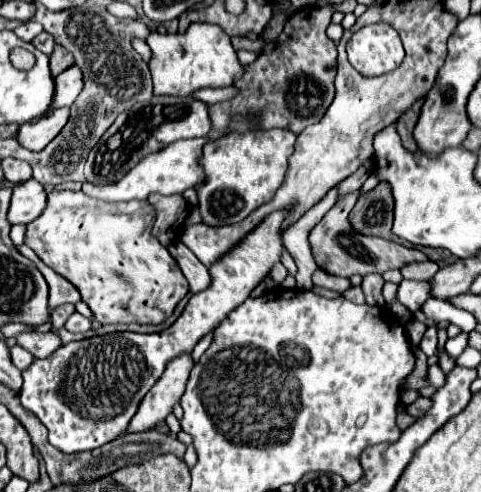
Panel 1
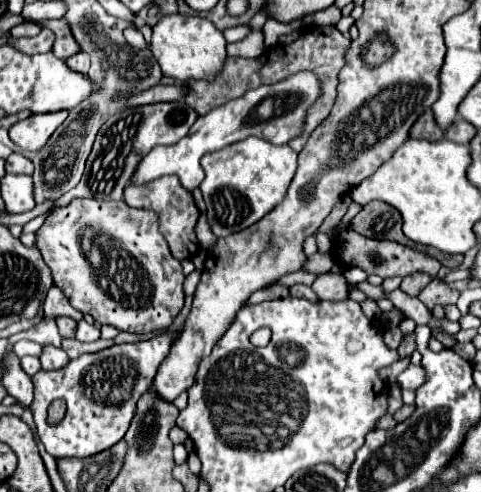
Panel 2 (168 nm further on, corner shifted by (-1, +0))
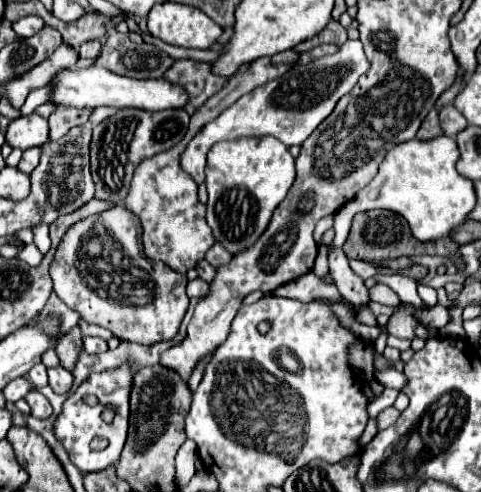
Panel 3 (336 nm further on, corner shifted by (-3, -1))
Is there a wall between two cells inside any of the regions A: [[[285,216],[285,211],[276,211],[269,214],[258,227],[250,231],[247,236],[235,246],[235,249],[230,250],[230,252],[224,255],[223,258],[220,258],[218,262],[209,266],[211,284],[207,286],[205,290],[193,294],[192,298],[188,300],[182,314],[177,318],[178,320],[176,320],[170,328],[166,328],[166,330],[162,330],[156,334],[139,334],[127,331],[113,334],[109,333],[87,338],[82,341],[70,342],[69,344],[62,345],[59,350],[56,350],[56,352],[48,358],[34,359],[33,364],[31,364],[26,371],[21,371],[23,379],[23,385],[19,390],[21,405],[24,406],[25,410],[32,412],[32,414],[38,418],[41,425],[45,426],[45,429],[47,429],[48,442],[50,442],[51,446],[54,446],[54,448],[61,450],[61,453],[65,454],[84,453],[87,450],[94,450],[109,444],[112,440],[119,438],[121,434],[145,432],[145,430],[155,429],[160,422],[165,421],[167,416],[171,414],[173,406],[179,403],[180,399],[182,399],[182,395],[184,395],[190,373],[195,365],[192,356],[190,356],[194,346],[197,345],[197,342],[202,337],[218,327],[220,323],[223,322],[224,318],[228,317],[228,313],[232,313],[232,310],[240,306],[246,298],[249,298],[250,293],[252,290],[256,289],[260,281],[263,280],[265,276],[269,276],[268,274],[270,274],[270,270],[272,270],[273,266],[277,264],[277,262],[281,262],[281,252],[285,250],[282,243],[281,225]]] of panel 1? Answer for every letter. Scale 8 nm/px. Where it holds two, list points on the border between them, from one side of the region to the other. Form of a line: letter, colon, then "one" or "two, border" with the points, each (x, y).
A: two, border (189, 353), (181, 353), (166, 366), (139, 402), (135, 414), (126, 426), (126, 432)

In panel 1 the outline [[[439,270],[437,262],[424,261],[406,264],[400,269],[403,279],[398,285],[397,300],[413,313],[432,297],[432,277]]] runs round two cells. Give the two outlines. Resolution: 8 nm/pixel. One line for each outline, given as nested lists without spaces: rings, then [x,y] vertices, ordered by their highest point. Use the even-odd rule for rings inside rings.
[[[424,261],[424,262],[412,262],[411,264],[406,264],[400,269],[403,279],[414,280],[414,281],[428,281],[439,270],[437,262],[434,261]]]
[[[402,279],[398,285],[397,300],[413,313],[422,309],[422,305],[432,297],[432,281],[414,281]]]

